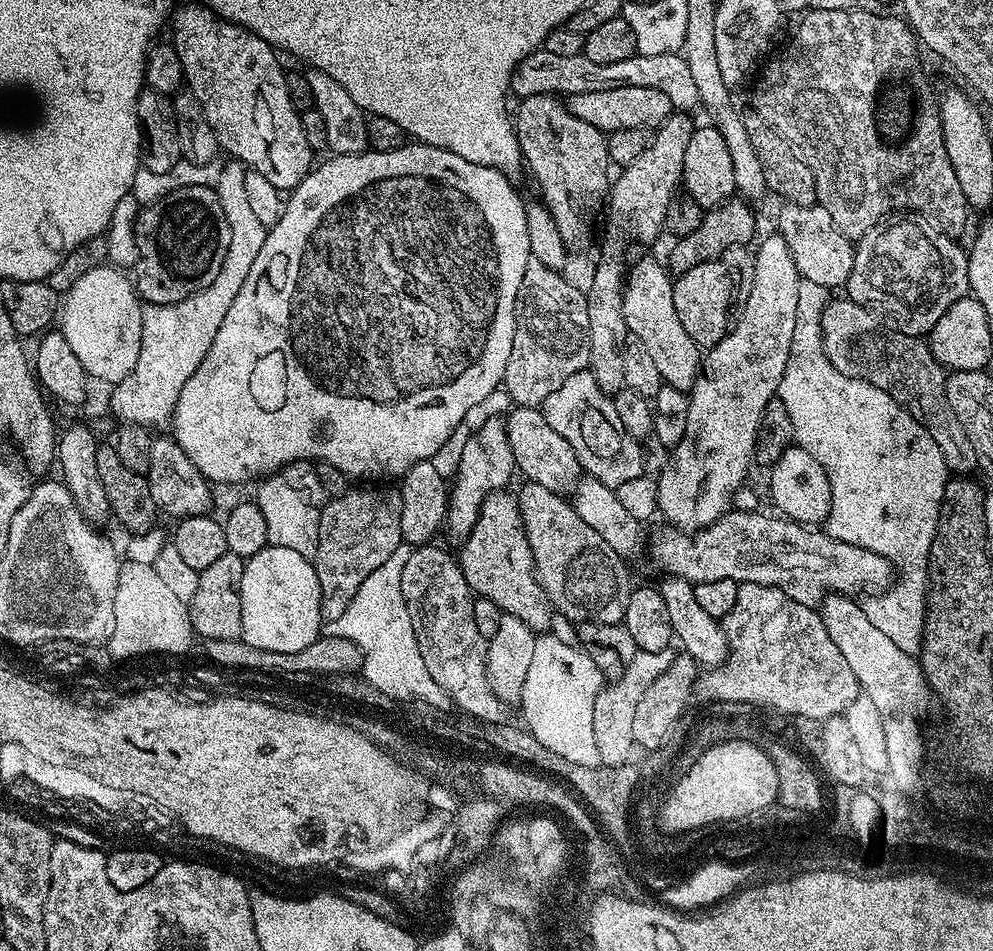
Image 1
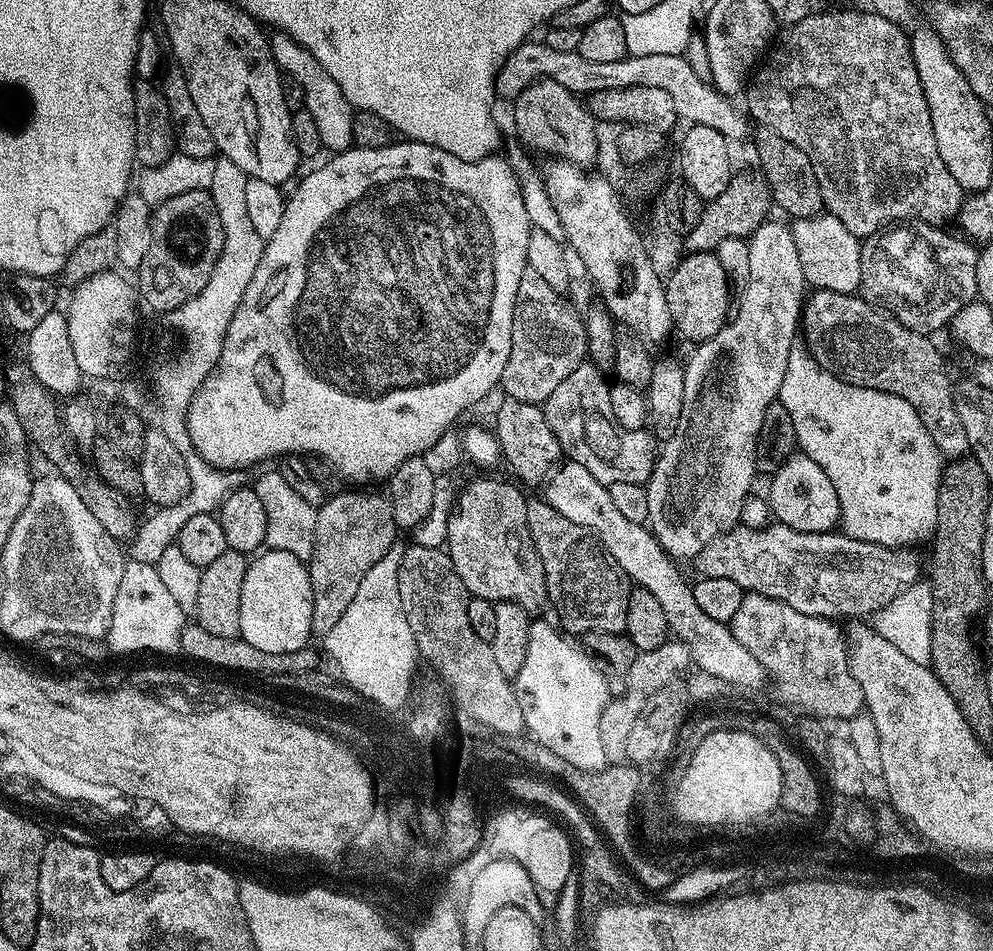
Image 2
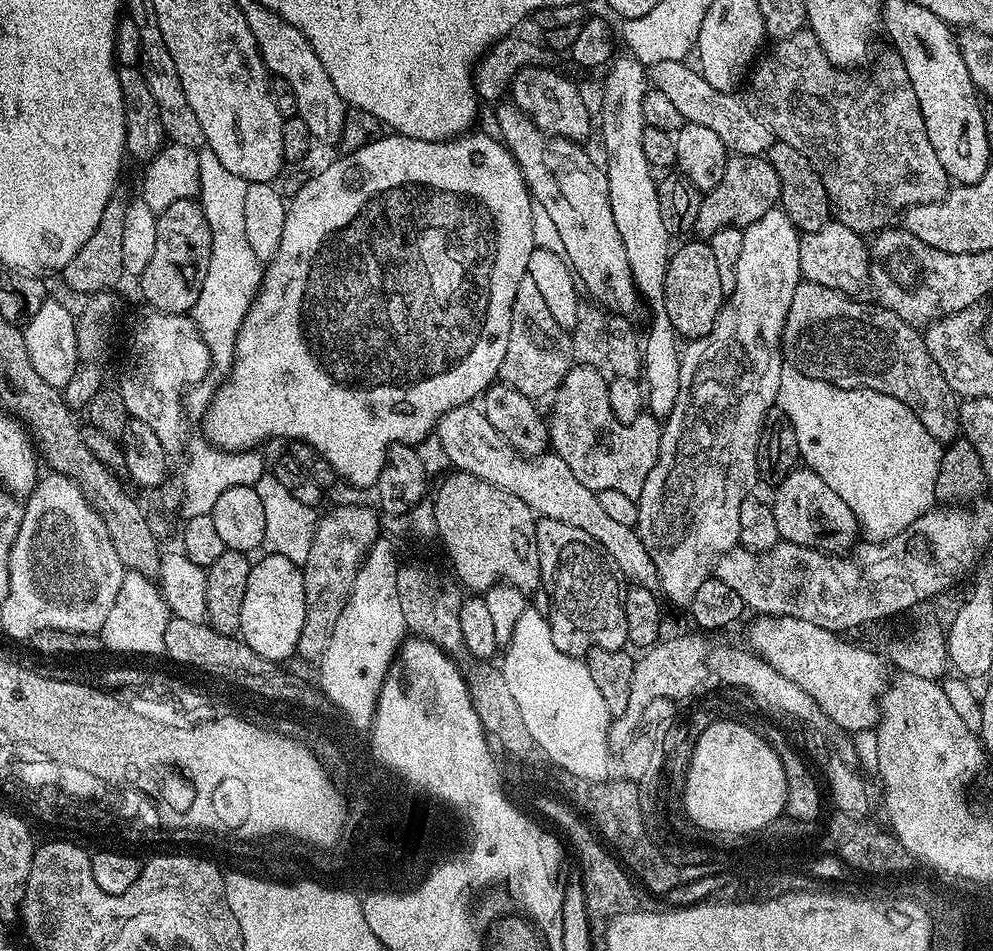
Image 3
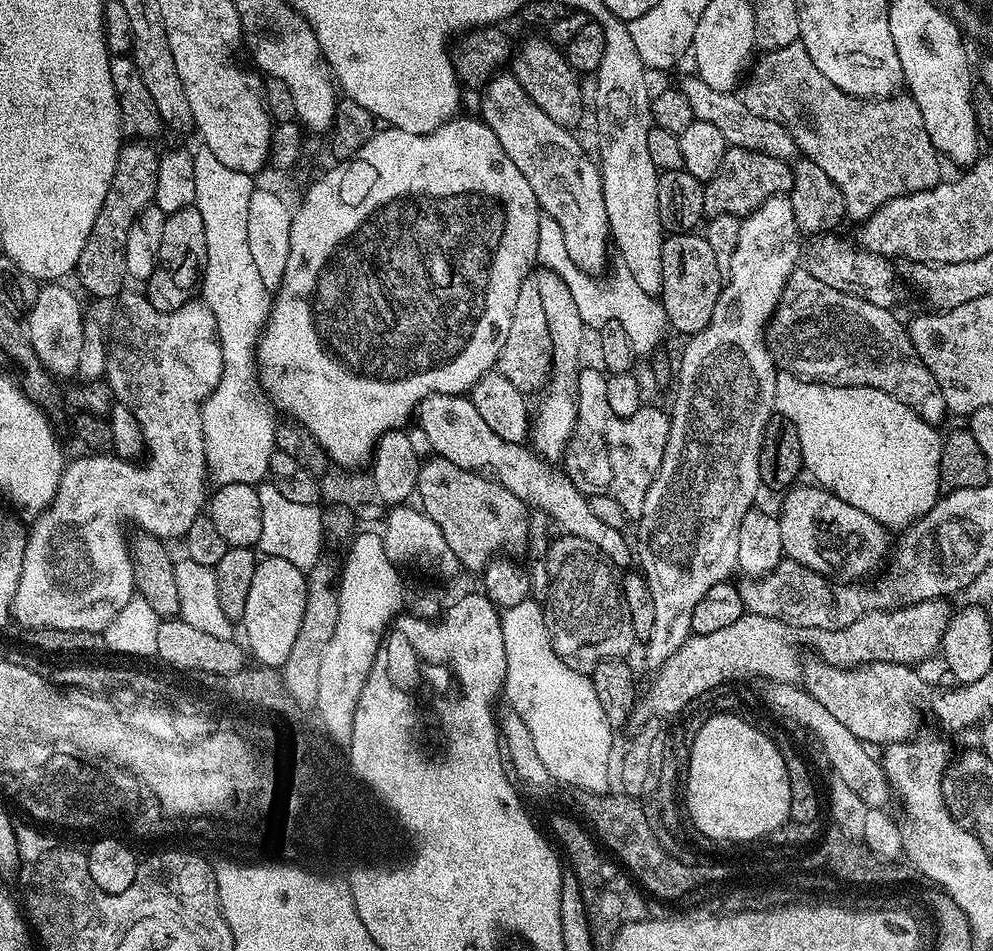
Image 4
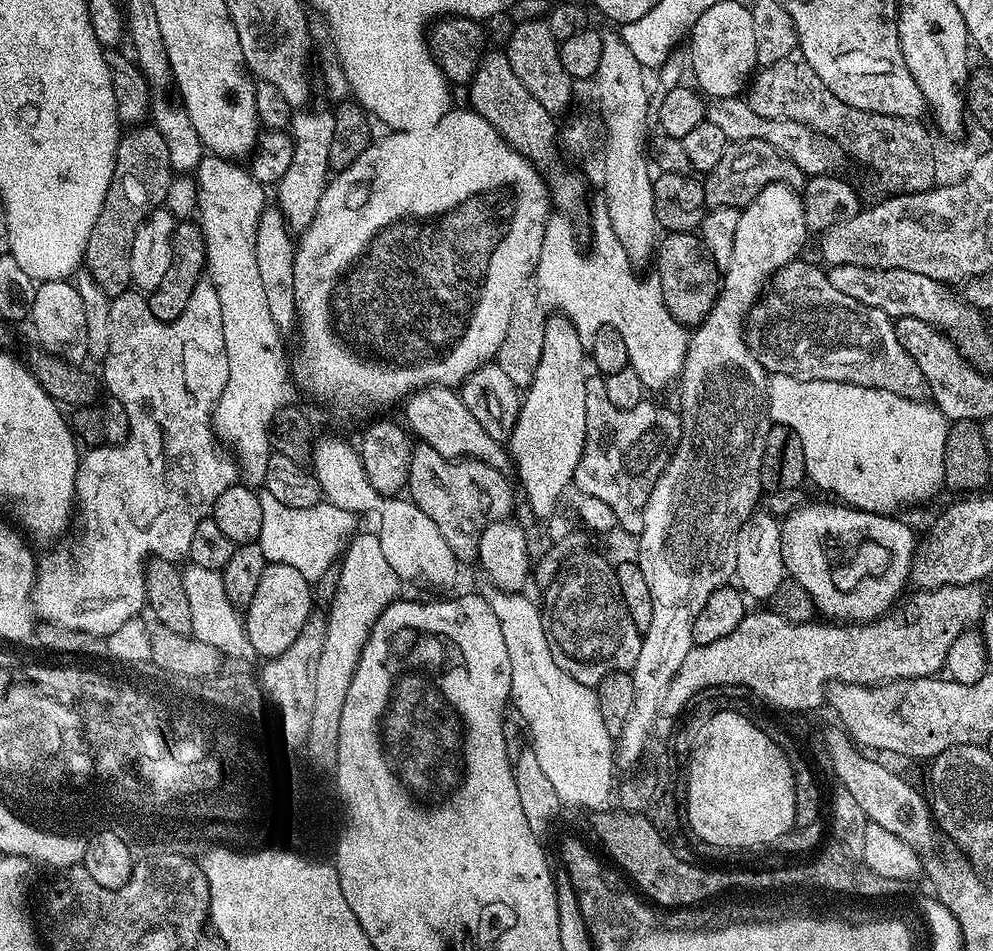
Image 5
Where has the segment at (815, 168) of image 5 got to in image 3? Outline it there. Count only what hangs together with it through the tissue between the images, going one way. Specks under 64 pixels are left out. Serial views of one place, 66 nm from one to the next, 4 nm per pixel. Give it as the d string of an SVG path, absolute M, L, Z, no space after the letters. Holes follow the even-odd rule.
M675 60L674 62L658 62L647 69L647 79L657 92L666 94L678 109L678 114L689 124L710 126L718 138L728 148L729 153L737 156L764 156L768 147L774 143L772 131L749 110L739 95L722 90L714 90L707 76L701 74L691 63Z

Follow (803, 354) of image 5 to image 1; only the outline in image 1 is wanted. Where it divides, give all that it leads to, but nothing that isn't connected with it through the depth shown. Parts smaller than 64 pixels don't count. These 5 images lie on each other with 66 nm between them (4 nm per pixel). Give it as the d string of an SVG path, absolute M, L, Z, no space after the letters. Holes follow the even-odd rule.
M847 298L829 299L828 305L824 307L820 329L822 330L824 353L826 358L830 358L832 365L846 376L856 376L860 380L878 386L878 390L886 390L886 394L890 394L890 398L894 398L894 402L898 402L905 408L927 430L930 438L938 442L938 450L942 450L942 458L946 462L949 473L972 474L977 471L974 445L970 442L966 430L962 430L962 422L958 422L954 410L950 410L946 402L945 369L934 358L934 354L923 339L909 336L907 331L889 326L876 313L858 306L853 300Z

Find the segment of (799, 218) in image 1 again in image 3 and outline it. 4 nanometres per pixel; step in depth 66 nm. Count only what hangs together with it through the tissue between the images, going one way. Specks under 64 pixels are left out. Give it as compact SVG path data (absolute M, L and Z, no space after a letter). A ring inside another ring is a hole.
M830 222L826 226L822 226L822 230L814 230L813 232L805 232L801 235L800 238L800 275L804 280L809 280L810 282L814 282L818 286L822 286L823 288L829 288L830 290L838 290L843 296L850 296L853 298L859 297L860 292L868 292L870 288L870 248L866 243L864 245L865 237L861 235L859 232L855 232L854 230L850 230L846 227L846 225L841 224L839 222Z

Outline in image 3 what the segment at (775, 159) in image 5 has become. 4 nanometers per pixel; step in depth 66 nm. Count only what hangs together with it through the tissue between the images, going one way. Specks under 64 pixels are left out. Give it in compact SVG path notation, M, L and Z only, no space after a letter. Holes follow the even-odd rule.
M729 155L726 171L722 173L722 182L703 193L698 218L694 229L695 235L707 238L723 228L739 228L758 222L762 214L780 203L781 182L774 166L764 156Z

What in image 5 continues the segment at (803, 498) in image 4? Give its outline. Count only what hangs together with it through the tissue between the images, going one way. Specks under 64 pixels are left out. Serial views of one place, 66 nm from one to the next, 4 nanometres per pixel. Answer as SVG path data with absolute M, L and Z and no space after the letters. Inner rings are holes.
M805 502L799 508L793 509L791 513L783 517L780 525L781 530L781 550L782 562L784 563L784 571L789 577L792 576L795 587L800 588L812 600L815 611L821 617L827 618L832 622L867 622L869 620L877 620L885 612L889 611L901 599L900 591L904 588L904 583L909 583L912 575L912 557L916 554L918 547L918 536L915 536L906 525L892 514L881 514L879 512L864 512L860 508L845 506L840 502L832 502L836 504L811 504Z

